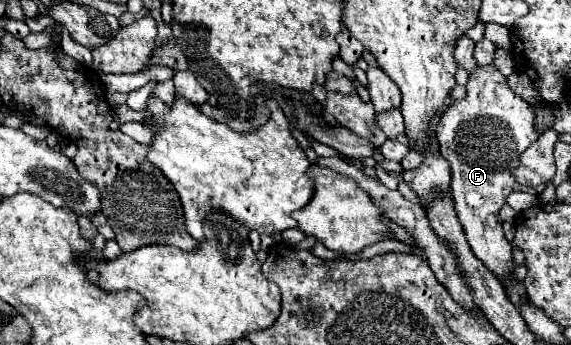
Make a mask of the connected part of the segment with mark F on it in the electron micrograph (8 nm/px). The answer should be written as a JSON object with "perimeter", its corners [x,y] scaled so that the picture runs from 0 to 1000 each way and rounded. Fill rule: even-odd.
{"perimeter":[[[834,188],[816,241],[816,281],[785,310],[764,374],[771,443],[792,472],[788,542],[820,710],[879,826],[893,820],[893,809],[907,809],[897,710],[879,675],[872,612],[897,554],[946,565],[956,542],[921,542],[907,536],[900,519],[900,490],[907,484],[911,449],[942,403],[942,386],[932,368],[932,339],[932,310],[890,258],[886,223],[876,206],[869,206],[862,188]]]}

